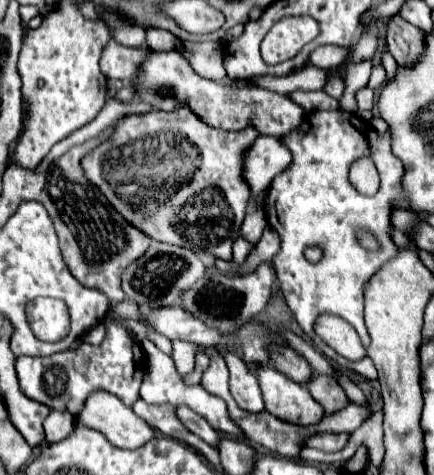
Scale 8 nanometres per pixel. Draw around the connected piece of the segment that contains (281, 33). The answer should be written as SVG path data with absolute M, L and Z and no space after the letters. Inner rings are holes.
M289 16L279 20L263 40L263 60L281 64L301 52L305 44L315 40L319 26L311 16Z

